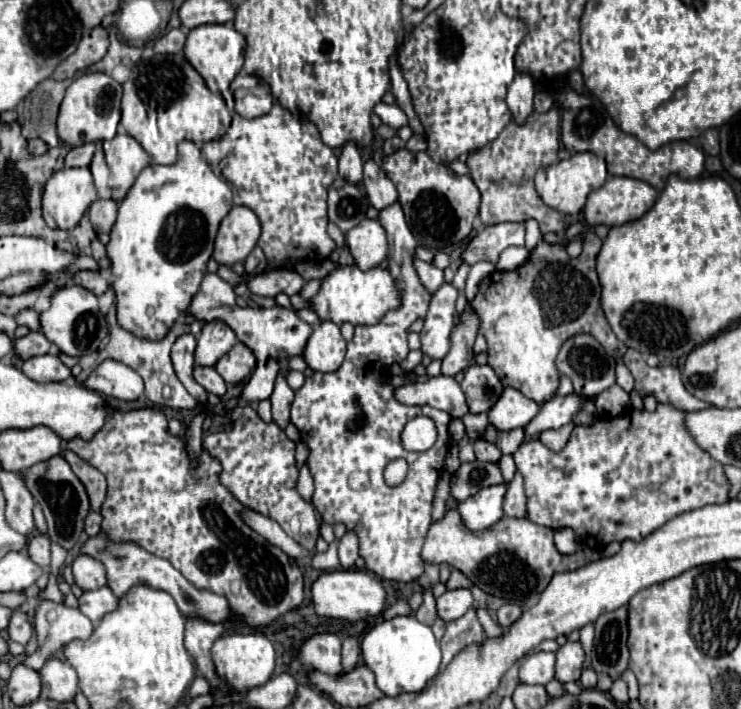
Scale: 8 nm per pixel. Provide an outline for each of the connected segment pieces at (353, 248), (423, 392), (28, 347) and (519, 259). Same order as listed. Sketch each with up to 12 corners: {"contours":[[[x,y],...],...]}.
{"contours":[[[365,218],[347,232],[361,270],[387,258],[379,220]],[[429,378],[395,390],[403,404],[429,404],[453,418],[469,414],[455,378]],[[29,332],[15,344],[15,354],[25,362],[47,354],[51,342],[41,332]],[[507,248],[495,268],[517,270],[527,262],[525,248]]]}

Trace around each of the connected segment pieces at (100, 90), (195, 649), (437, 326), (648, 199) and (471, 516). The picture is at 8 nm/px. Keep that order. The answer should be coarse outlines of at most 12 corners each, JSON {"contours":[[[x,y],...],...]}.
{"contours":[[[83,74],[65,90],[57,134],[69,146],[111,140],[121,84]],[[199,616],[185,618],[185,648],[213,686],[209,650],[223,632]],[[443,284],[431,296],[421,350],[445,358],[459,290]],[[609,176],[589,194],[589,226],[637,220],[657,190],[627,176]],[[505,486],[481,488],[457,512],[473,532],[503,516]]]}

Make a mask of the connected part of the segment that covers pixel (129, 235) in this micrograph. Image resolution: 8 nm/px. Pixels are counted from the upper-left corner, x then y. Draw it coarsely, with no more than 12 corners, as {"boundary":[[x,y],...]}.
{"boundary":[[199,146],[149,164],[107,258],[117,322],[163,340],[189,312],[231,188]]}

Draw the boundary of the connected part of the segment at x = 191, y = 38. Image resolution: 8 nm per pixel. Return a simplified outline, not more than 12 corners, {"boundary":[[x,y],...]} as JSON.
{"boundary":[[233,21],[189,32],[187,62],[213,92],[243,66],[245,36]]}

